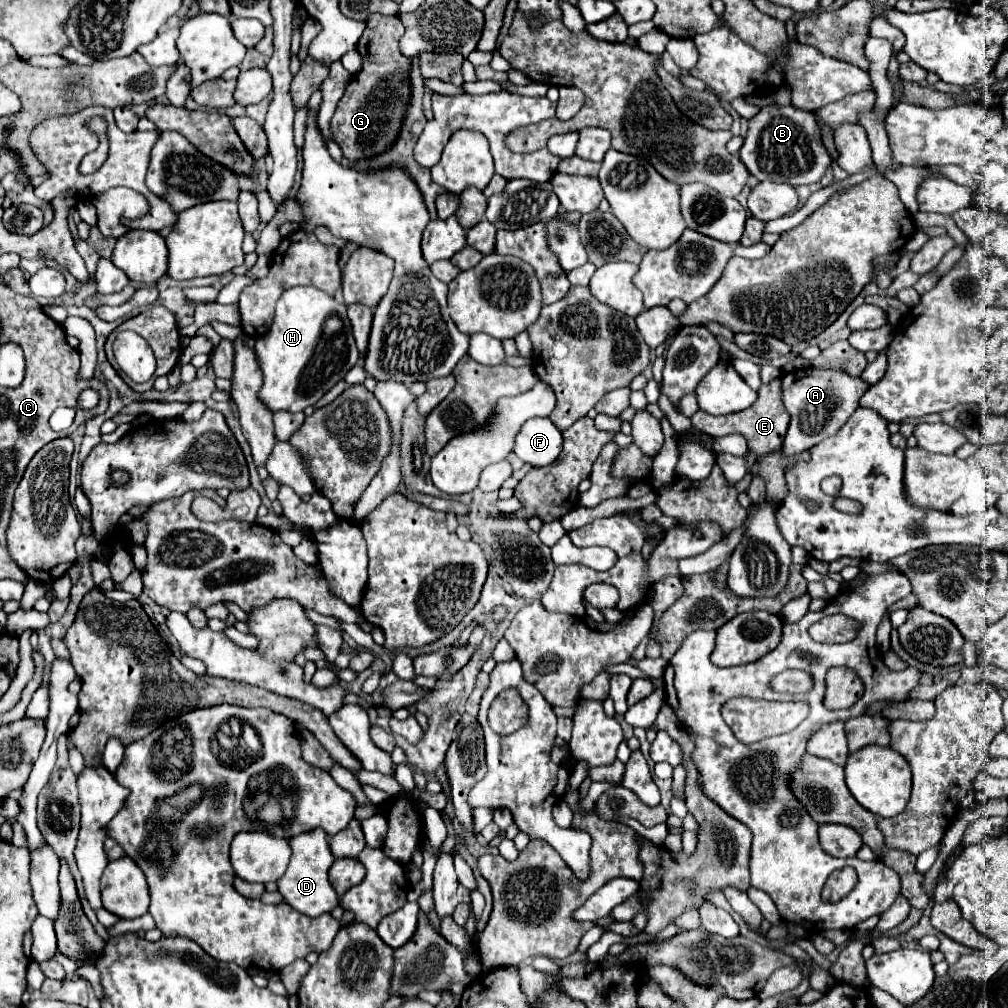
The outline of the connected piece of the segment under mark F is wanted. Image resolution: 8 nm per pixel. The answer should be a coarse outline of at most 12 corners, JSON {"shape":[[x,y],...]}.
{"shape":[[533,417],[517,433],[515,455],[531,467],[553,463],[561,431]]}

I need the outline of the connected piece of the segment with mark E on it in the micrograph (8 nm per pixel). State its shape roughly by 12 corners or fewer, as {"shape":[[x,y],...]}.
{"shape":[[781,379],[761,385],[749,409],[691,423],[699,433],[747,439],[761,459],[783,447],[789,413]]}

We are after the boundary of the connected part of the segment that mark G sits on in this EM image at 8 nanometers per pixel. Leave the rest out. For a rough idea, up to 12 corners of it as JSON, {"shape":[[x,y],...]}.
{"shape":[[371,15],[363,71],[331,119],[353,163],[397,139],[409,59],[397,15]]}

